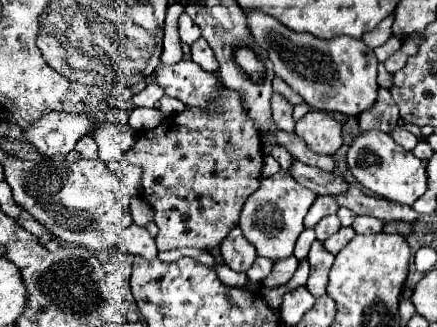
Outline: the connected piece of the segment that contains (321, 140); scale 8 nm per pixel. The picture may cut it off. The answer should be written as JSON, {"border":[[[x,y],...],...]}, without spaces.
{"border":[[[308,111],[296,123],[296,135],[306,141],[306,145],[322,155],[334,155],[342,145],[342,125],[326,111]]]}

